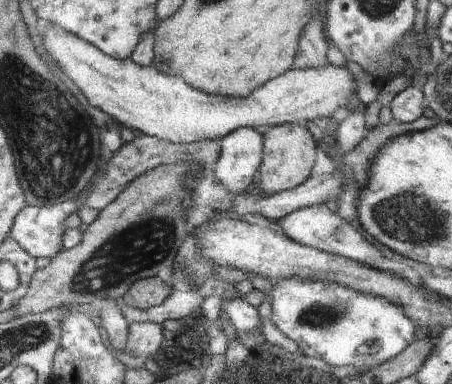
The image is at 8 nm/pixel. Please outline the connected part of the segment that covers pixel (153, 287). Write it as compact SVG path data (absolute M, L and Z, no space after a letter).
M159 276L140 279L129 287L123 299L127 305L142 310L162 304L172 292L171 285L166 284Z

